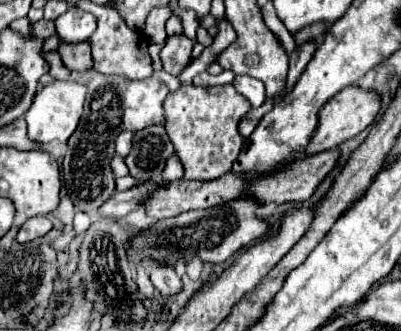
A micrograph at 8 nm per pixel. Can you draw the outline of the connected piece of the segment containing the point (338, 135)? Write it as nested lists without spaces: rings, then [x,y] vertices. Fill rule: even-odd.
[[[356,85],[342,89],[338,95],[334,95],[322,107],[322,111],[318,115],[318,129],[312,137],[312,143],[308,145],[308,155],[320,153],[326,149],[334,149],[334,147],[342,145],[346,139],[356,137],[358,133],[362,133],[366,127],[370,127],[374,123],[378,111],[380,111],[380,95],[374,89],[362,89]]]

